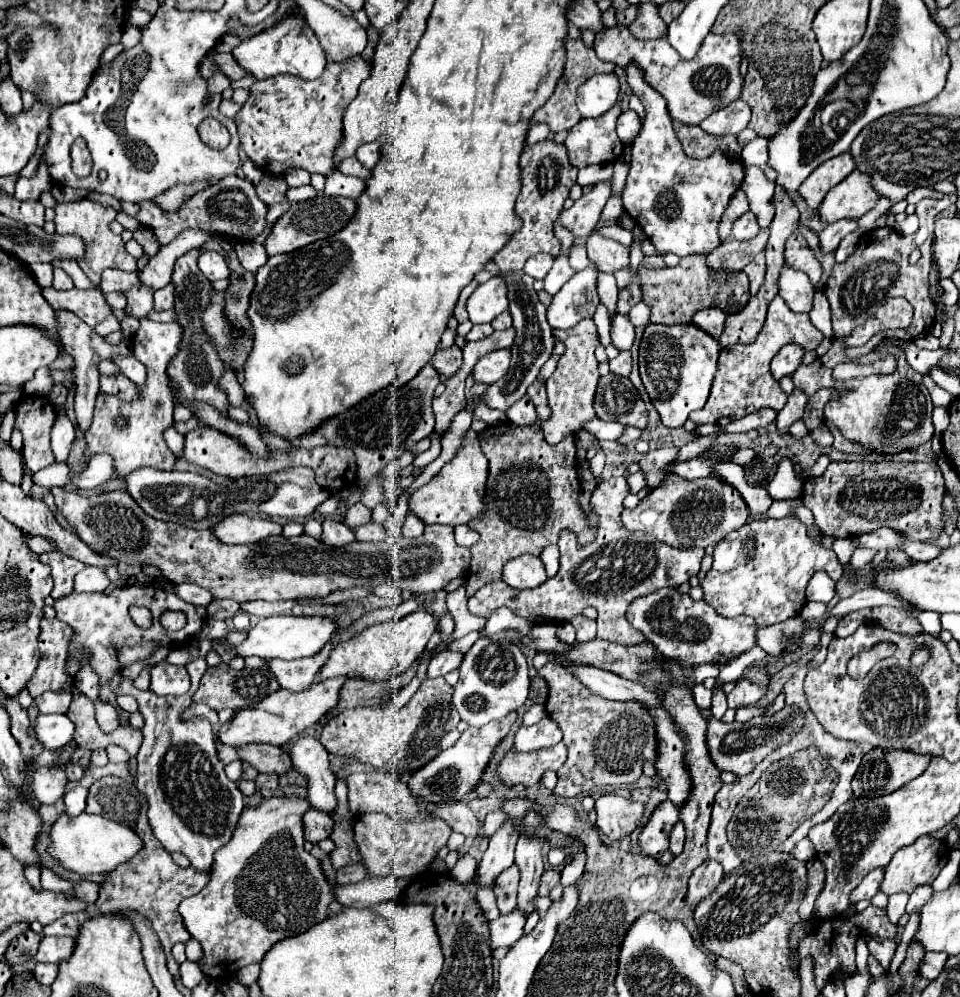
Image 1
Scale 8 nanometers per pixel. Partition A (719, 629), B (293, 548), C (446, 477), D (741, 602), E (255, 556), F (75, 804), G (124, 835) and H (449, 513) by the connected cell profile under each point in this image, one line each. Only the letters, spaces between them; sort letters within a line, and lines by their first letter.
A
B E
C H
D
F
G

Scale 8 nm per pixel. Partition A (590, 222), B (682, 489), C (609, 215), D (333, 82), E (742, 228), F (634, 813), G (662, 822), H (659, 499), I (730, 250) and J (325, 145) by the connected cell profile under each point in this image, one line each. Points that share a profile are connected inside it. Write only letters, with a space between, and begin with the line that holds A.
A
B H
C
D J
E
F
G
I

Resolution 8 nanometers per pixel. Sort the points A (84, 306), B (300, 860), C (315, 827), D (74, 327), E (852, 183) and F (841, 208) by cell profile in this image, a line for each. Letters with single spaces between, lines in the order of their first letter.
A
B
C
D
E F

